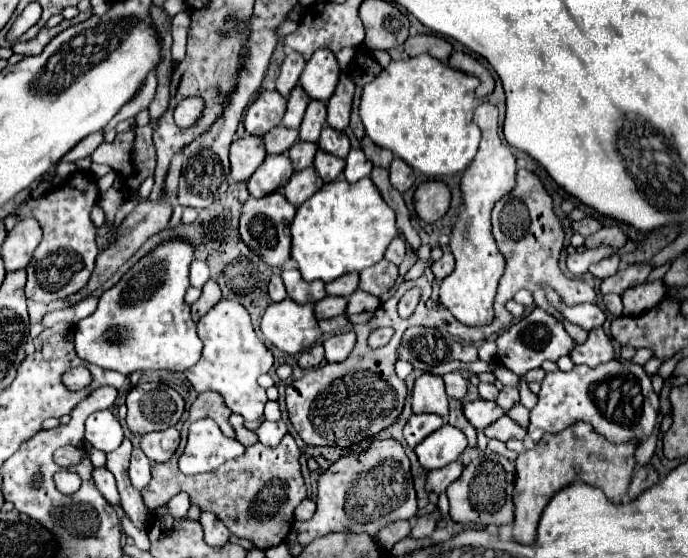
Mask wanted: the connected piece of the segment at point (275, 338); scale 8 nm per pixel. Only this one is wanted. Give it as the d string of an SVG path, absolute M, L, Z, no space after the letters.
M292 299L268 305L260 321L260 331L276 349L288 355L312 347L322 337L312 305L292 303Z

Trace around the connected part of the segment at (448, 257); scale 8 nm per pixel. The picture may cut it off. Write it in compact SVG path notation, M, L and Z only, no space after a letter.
M446 251L438 261L434 261L432 265L432 273L436 279L444 279L454 271L454 257L450 251Z

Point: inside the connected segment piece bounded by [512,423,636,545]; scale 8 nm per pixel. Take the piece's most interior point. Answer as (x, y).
(558, 460)

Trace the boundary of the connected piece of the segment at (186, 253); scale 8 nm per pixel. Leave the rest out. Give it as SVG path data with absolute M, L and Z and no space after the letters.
M182 239L166 241L158 245L148 257L140 259L112 289L100 295L98 309L82 319L74 327L74 345L80 359L94 363L102 369L114 369L124 375L130 375L138 369L170 369L170 371L186 371L200 359L202 341L196 333L196 323L190 317L190 307L184 303L184 293L190 287L188 283L188 267L192 263L192 245Z

